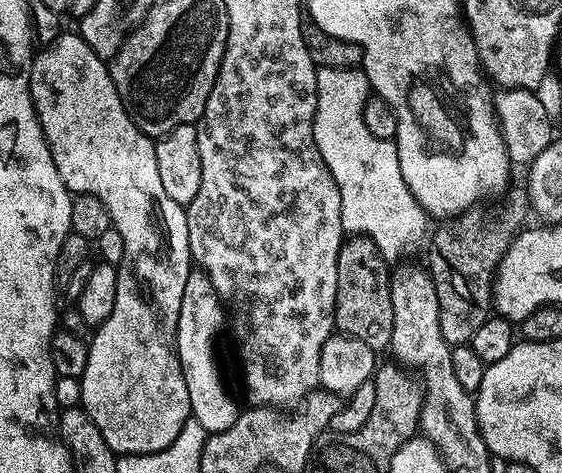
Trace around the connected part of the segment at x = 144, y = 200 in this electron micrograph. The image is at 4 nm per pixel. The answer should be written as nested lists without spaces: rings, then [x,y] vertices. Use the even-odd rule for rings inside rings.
[[[59,32],[57,39],[51,45],[45,46],[35,56],[34,62],[30,65],[30,98],[34,104],[34,110],[38,116],[38,122],[42,128],[42,134],[46,137],[46,142],[50,148],[52,159],[56,163],[56,171],[60,179],[65,183],[71,194],[87,193],[96,195],[104,207],[108,207],[110,224],[116,231],[120,231],[120,239],[124,239],[124,259],[116,266],[118,270],[118,282],[116,283],[116,307],[112,307],[112,315],[104,319],[104,323],[93,330],[89,338],[89,349],[87,351],[87,366],[80,378],[82,382],[82,403],[80,408],[100,427],[100,435],[104,435],[104,443],[112,447],[115,455],[125,455],[128,453],[159,453],[164,451],[178,438],[180,431],[186,421],[191,420],[190,400],[188,399],[188,383],[182,374],[182,364],[178,358],[178,324],[180,323],[180,303],[184,299],[184,283],[188,283],[188,275],[192,268],[192,258],[188,247],[188,219],[184,206],[176,203],[176,199],[171,199],[164,192],[164,187],[160,180],[160,170],[156,167],[156,151],[154,141],[147,133],[141,133],[136,127],[136,123],[128,115],[120,95],[110,78],[110,71],[107,62],[84,43],[84,39],[77,32]]]

